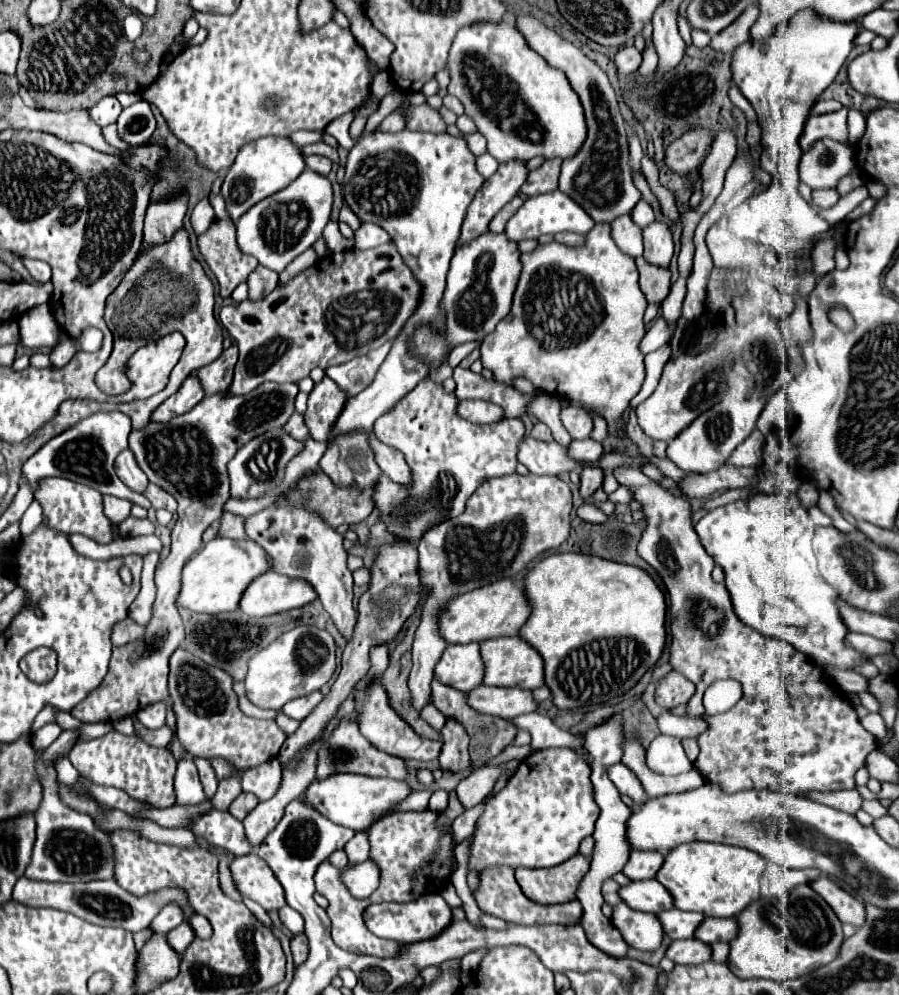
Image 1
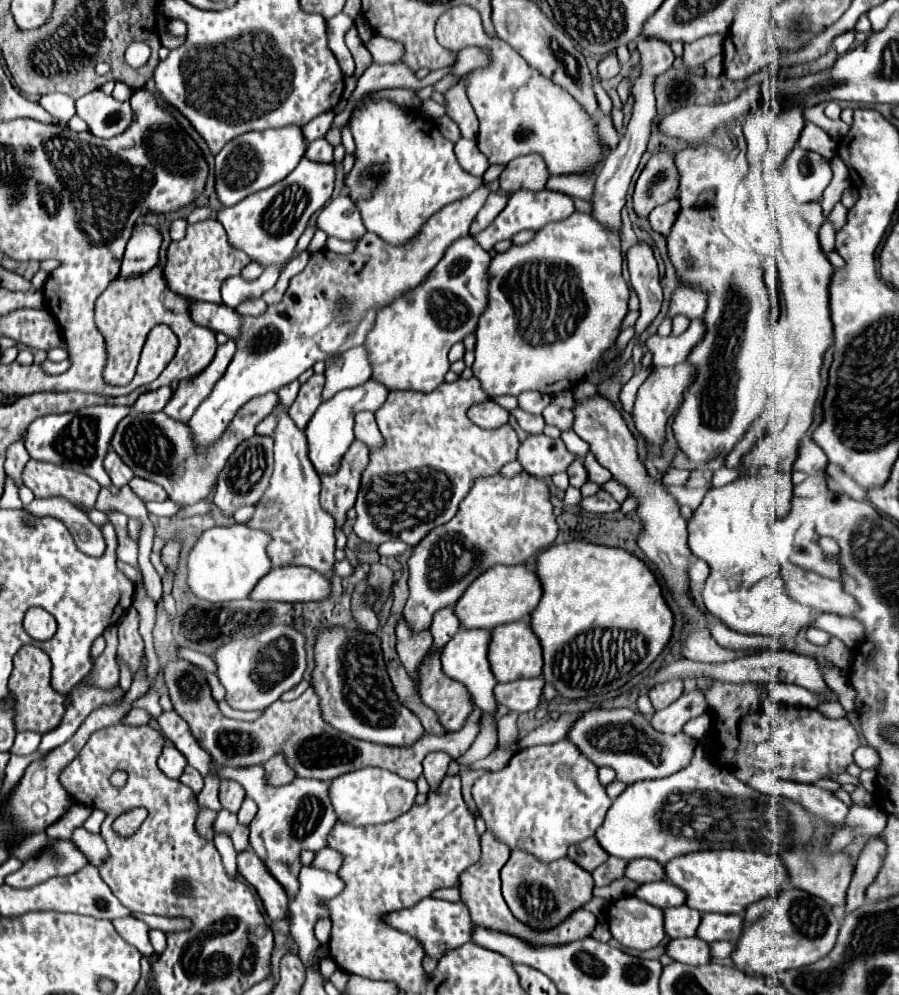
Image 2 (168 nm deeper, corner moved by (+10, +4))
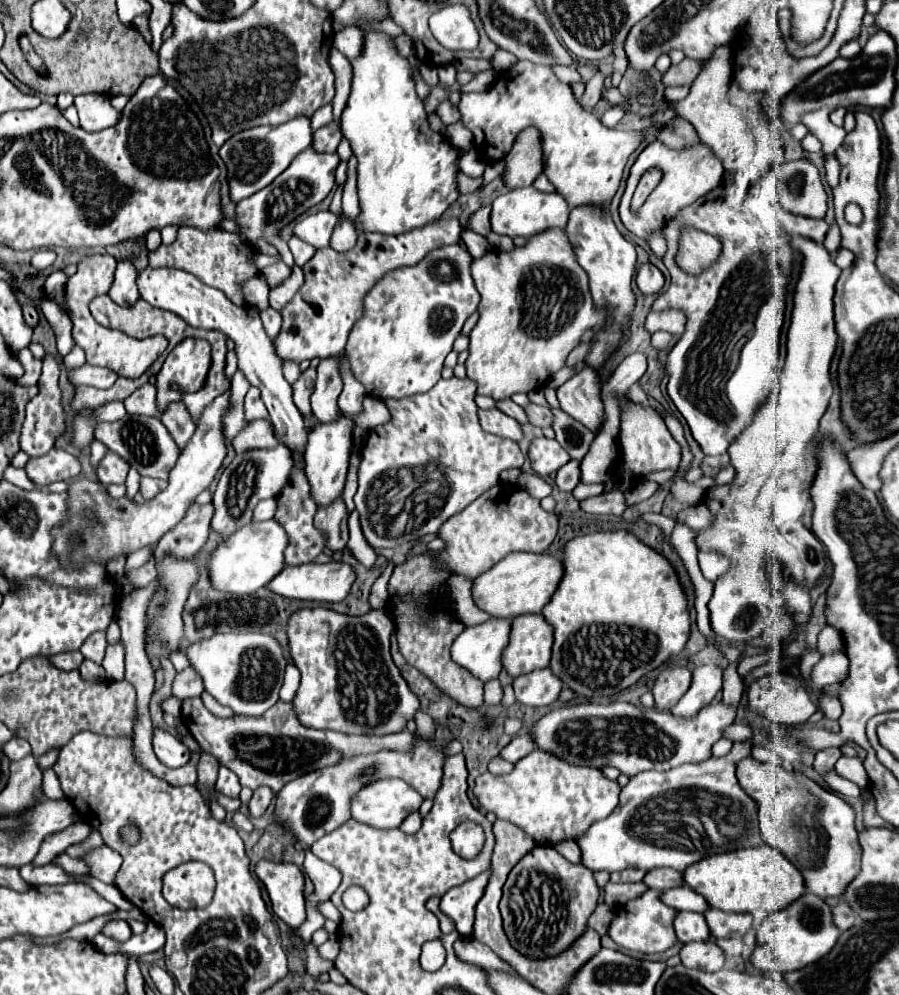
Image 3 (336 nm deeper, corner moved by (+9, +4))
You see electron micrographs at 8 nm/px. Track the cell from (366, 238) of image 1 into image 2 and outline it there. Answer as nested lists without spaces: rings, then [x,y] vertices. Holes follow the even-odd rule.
[[[339,194],[331,200],[315,220],[317,230],[339,240],[359,240],[367,230],[361,224],[361,214],[347,194]]]

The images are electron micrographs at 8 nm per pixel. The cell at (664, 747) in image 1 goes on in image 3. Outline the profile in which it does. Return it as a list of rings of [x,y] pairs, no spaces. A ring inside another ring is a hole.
[[[712,664],[700,666],[692,674],[692,686],[678,700],[678,704],[670,708],[670,712],[676,718],[694,718],[704,706],[708,706],[714,700],[720,688],[722,688],[722,670]]]

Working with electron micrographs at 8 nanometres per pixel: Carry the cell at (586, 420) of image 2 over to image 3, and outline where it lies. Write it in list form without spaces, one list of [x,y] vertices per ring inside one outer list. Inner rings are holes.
[[[582,366],[574,378],[562,384],[558,388],[558,400],[560,408],[568,416],[582,422],[594,434],[602,428],[606,418],[602,402],[602,382],[592,368]]]

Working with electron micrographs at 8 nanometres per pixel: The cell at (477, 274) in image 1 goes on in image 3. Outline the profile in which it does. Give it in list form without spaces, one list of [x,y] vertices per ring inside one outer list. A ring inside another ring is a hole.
[[[442,246],[432,250],[418,266],[398,268],[380,278],[374,288],[364,298],[364,314],[356,322],[350,332],[346,356],[352,368],[352,374],[358,382],[364,384],[366,392],[376,398],[406,398],[414,394],[422,394],[434,388],[434,384],[442,378],[444,358],[452,350],[454,340],[460,336],[464,322],[476,312],[480,294],[474,288],[470,266],[472,254],[460,246]]]

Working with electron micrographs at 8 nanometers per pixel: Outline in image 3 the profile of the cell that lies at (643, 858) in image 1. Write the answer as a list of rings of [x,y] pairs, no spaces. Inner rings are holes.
[[[652,868],[646,872],[644,876],[644,884],[648,888],[654,890],[666,890],[666,888],[674,888],[674,886],[682,886],[682,874],[678,870],[670,870],[670,868]]]

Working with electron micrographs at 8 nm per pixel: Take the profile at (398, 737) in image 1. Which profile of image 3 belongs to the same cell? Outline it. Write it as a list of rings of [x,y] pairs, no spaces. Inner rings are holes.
[[[304,608],[294,612],[286,632],[292,660],[302,674],[292,704],[304,726],[376,736],[406,730],[420,702],[392,662],[390,634],[394,632],[394,622],[384,610],[372,610],[364,616],[346,616],[328,608]]]

